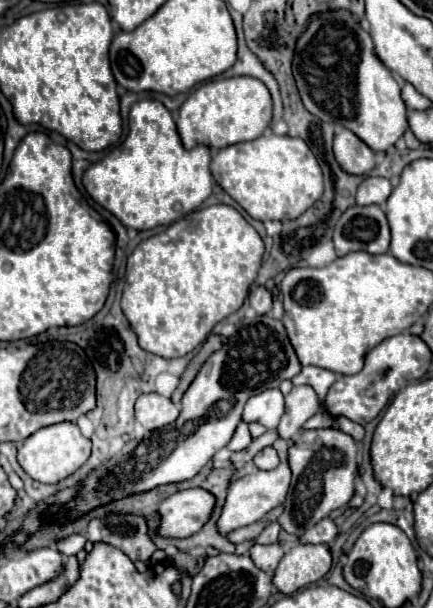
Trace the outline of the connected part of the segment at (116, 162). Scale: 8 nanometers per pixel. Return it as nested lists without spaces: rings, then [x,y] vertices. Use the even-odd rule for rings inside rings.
[[[143,98],[131,106],[129,112],[129,134],[127,138],[113,148],[103,160],[91,164],[83,174],[83,184],[87,194],[113,212],[127,228],[135,230],[151,230],[157,226],[169,226],[175,220],[181,220],[189,212],[193,212],[197,206],[201,206],[203,200],[209,198],[213,190],[213,180],[209,172],[211,162],[211,150],[205,144],[195,146],[193,150],[185,150],[181,136],[177,132],[175,120],[171,112],[157,100]]]

